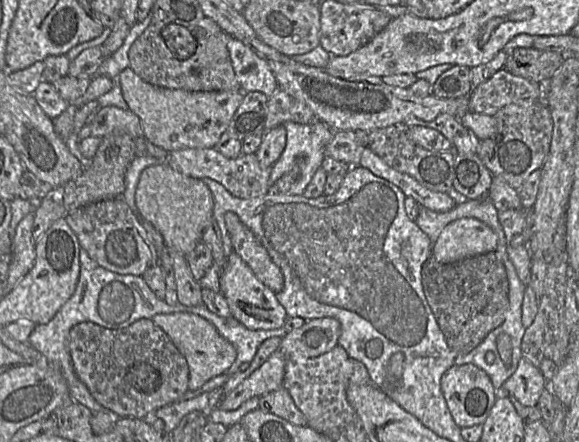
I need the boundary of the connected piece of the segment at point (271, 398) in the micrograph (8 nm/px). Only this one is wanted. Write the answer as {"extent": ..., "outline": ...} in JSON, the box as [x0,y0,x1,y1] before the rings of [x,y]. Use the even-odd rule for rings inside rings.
{"extent":[258,386,306,426],"outline":[[[282,386],[259,398],[258,408],[297,426],[306,426],[306,418],[295,405],[289,392]]]}

